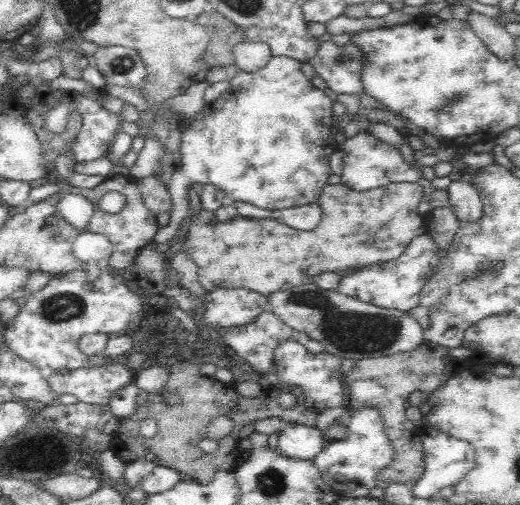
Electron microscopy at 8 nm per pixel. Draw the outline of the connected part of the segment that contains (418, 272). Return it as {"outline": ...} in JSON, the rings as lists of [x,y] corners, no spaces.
{"outline":[[[422,233],[407,244],[407,248],[399,257],[364,265],[351,269],[343,275],[338,275],[339,281],[334,290],[342,293],[345,297],[353,297],[363,303],[370,303],[383,309],[411,311],[420,303],[420,289],[427,282],[425,278],[429,271],[435,267],[439,251],[433,238],[428,233]]]}

